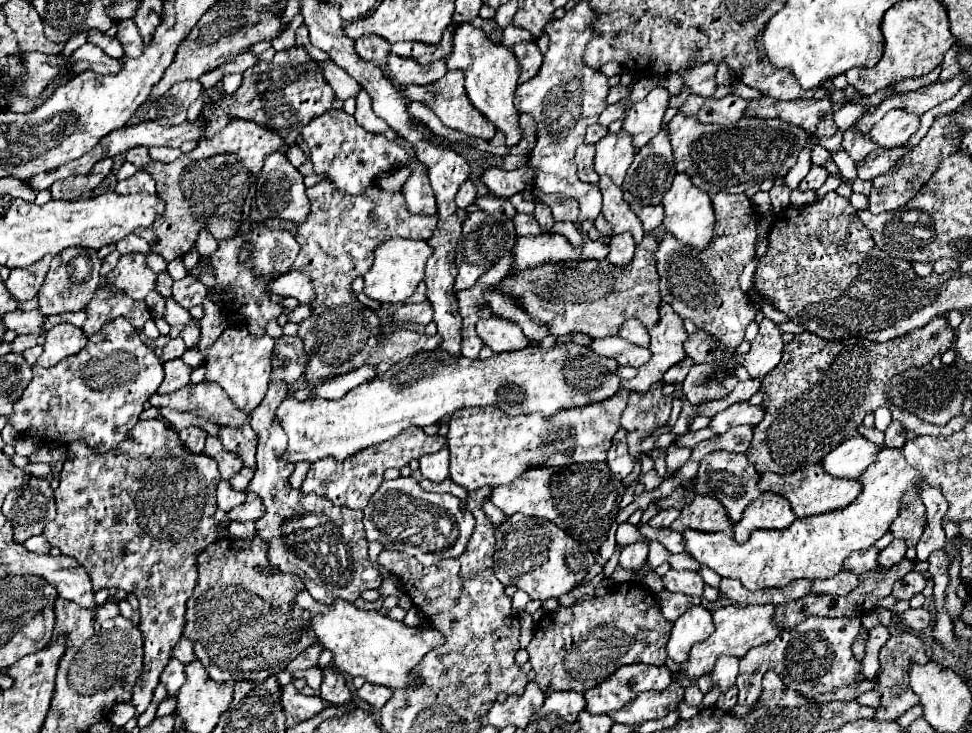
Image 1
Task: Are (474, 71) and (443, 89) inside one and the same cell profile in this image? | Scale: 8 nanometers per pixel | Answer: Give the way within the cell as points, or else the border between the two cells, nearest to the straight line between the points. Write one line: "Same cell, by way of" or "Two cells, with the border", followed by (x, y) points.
Two cells, with the border (448, 70), (460, 70), (460, 72), (464, 73), (464, 86), (467, 97), (475, 106), (475, 109), (483, 113), (498, 130)

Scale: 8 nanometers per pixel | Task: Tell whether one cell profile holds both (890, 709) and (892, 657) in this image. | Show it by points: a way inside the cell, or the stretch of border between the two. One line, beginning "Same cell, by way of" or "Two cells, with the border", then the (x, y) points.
Same cell, by way of (899, 684)

